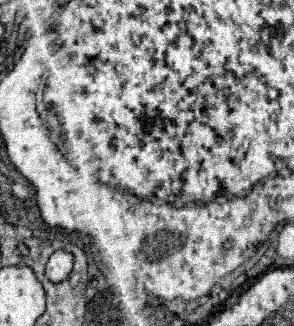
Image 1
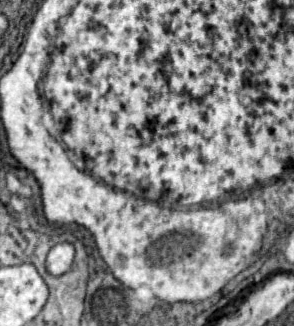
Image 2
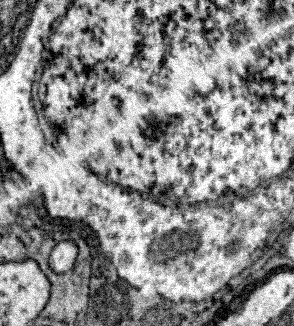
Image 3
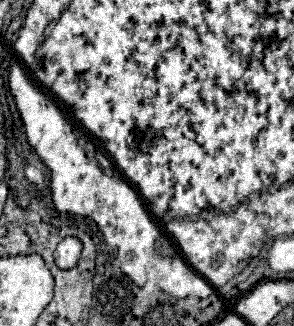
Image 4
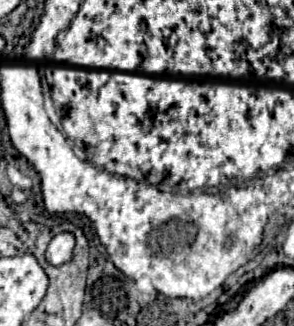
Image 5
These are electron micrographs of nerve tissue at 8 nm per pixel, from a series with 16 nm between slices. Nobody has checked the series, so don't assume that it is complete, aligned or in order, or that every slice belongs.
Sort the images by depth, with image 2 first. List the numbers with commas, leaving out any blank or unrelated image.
2, 5, 3, 4, 1

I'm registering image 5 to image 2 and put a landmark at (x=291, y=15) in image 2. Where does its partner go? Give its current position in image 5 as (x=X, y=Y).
(x=289, y=37)

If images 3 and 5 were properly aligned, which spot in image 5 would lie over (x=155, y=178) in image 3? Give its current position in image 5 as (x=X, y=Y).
(x=152, y=165)

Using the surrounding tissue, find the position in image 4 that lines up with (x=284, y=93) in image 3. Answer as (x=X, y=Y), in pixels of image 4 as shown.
(x=268, y=105)

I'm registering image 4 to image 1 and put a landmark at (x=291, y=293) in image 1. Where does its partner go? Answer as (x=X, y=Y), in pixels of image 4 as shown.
(x=284, y=305)

